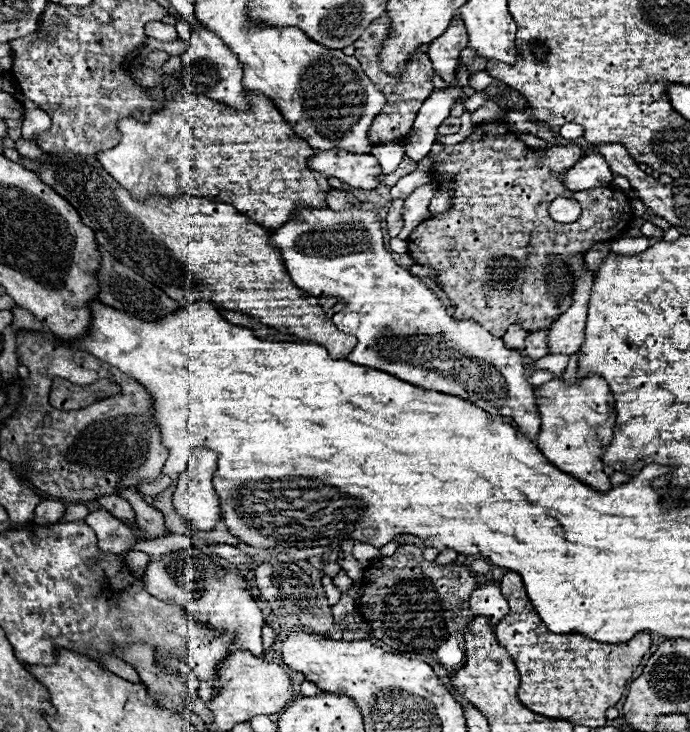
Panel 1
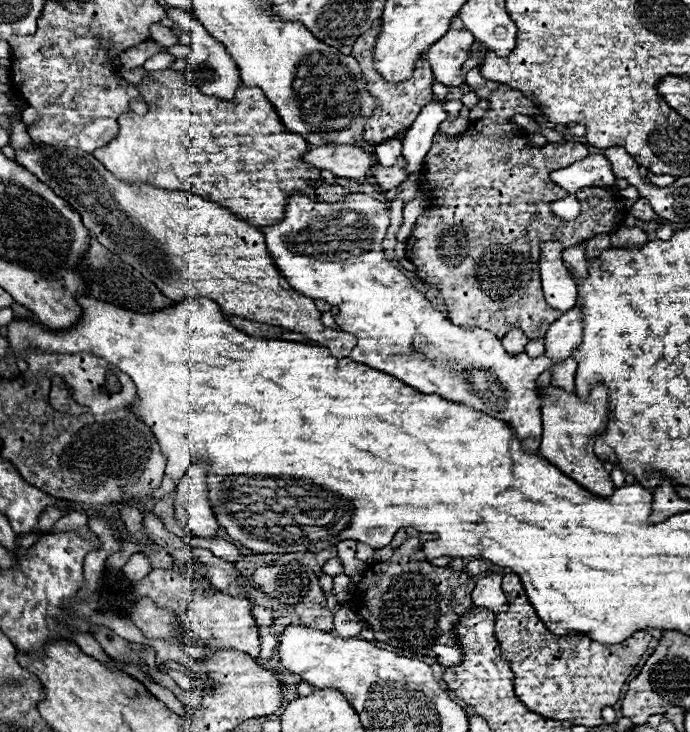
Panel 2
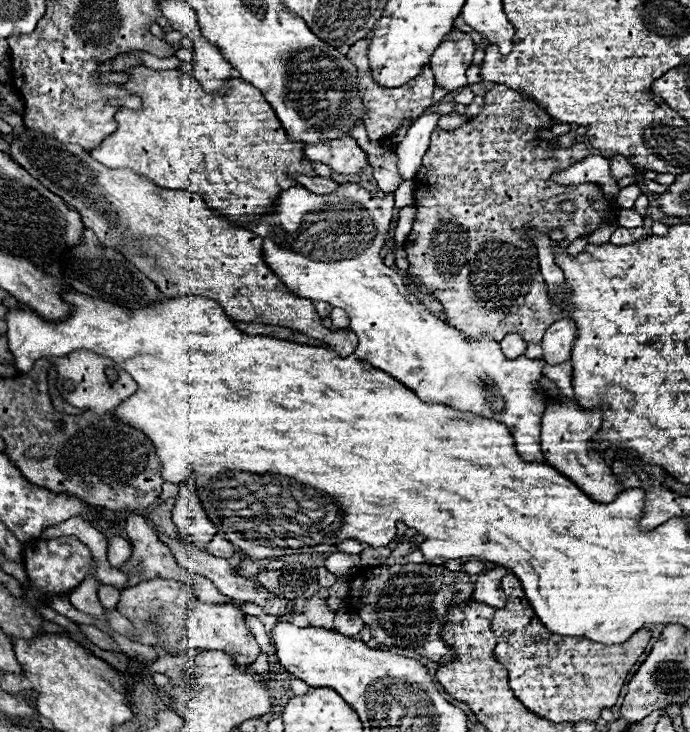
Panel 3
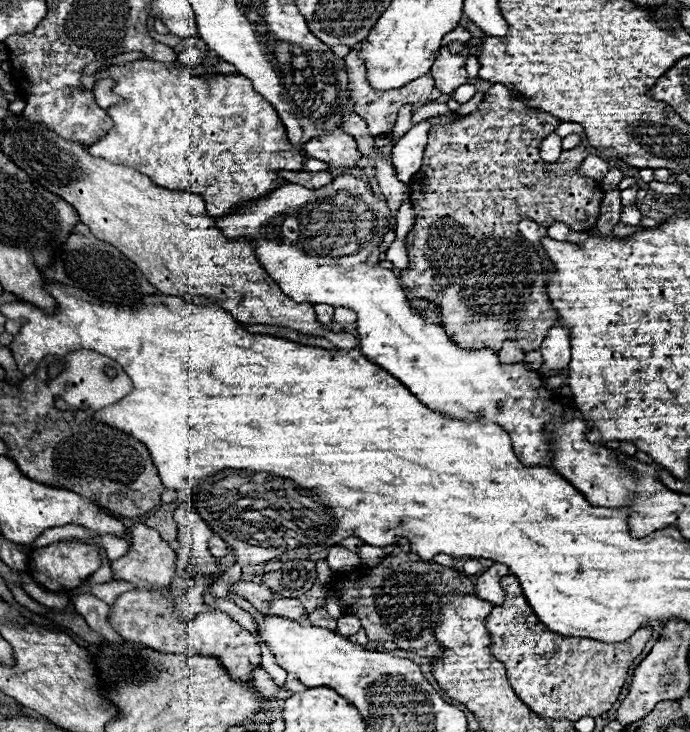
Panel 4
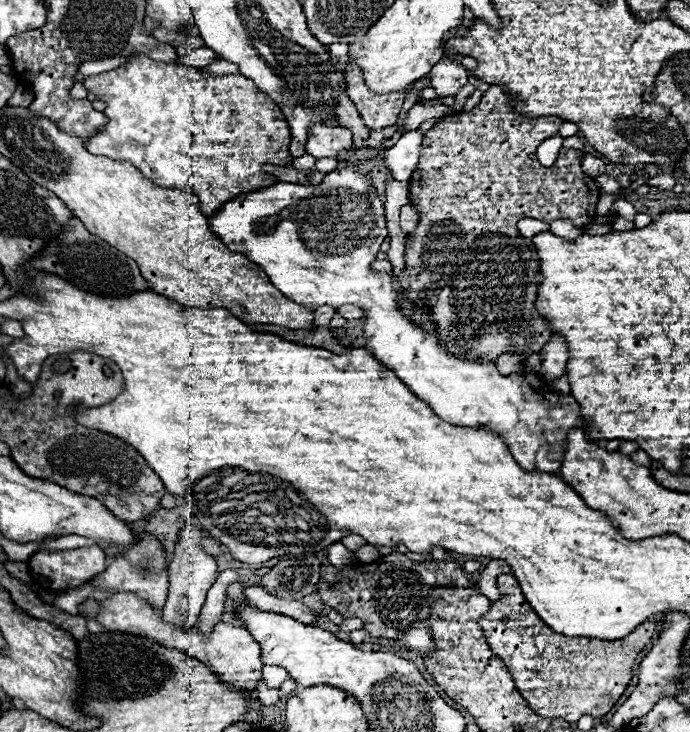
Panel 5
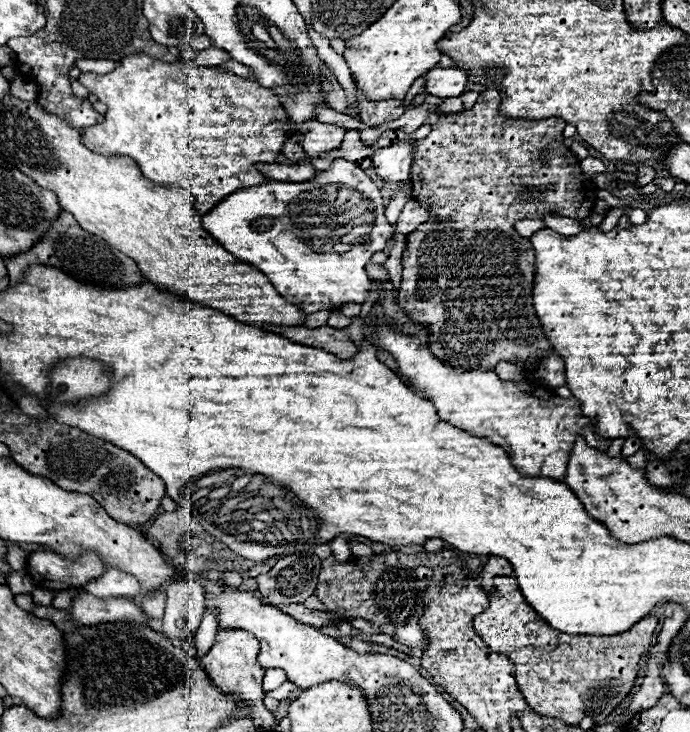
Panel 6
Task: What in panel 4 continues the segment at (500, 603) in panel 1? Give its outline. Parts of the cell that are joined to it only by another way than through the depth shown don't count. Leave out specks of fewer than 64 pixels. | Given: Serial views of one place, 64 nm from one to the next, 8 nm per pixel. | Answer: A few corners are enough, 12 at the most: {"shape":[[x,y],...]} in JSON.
{"shape":[[494,562],[478,576],[476,594],[494,606],[504,600],[500,578],[510,570]]}

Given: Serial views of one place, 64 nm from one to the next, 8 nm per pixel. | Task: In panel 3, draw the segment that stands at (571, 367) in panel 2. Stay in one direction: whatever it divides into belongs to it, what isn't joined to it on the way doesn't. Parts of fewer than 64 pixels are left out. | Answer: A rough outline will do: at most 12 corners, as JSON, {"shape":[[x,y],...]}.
{"shape":[[572,362],[542,368],[554,380],[562,396],[574,398]]}

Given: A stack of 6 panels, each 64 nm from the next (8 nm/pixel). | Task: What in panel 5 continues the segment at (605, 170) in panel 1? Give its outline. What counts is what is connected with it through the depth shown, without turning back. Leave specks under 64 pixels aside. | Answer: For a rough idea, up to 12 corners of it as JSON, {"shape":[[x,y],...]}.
{"shape":[[592,154],[582,160],[584,174],[596,178],[606,174],[606,164]]}

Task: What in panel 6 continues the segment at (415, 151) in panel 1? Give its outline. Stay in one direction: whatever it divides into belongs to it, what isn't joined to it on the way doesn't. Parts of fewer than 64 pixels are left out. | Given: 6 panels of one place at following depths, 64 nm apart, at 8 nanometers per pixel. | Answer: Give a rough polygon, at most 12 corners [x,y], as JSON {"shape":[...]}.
{"shape":[[412,140],[372,150],[372,168],[384,182],[408,182]]}

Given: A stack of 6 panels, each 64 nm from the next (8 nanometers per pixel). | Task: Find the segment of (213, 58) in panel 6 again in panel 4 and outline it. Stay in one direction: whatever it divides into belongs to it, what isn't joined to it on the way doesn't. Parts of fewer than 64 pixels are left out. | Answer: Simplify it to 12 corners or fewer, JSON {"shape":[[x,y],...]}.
{"shape":[[186,48],[180,62],[200,66],[206,52],[200,48]]}

